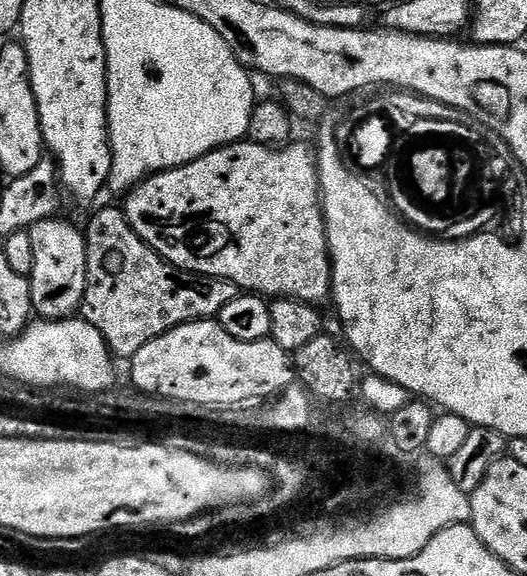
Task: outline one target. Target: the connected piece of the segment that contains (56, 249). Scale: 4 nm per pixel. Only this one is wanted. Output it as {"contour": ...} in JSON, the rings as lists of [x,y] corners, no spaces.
{"contour":[[[50,216],[30,226],[27,233],[31,236],[31,248],[35,255],[35,268],[31,268],[28,276],[34,315],[47,322],[58,322],[64,318],[74,317],[81,309],[87,288],[87,244],[82,227],[72,226],[69,222],[60,222],[57,216]]]}

